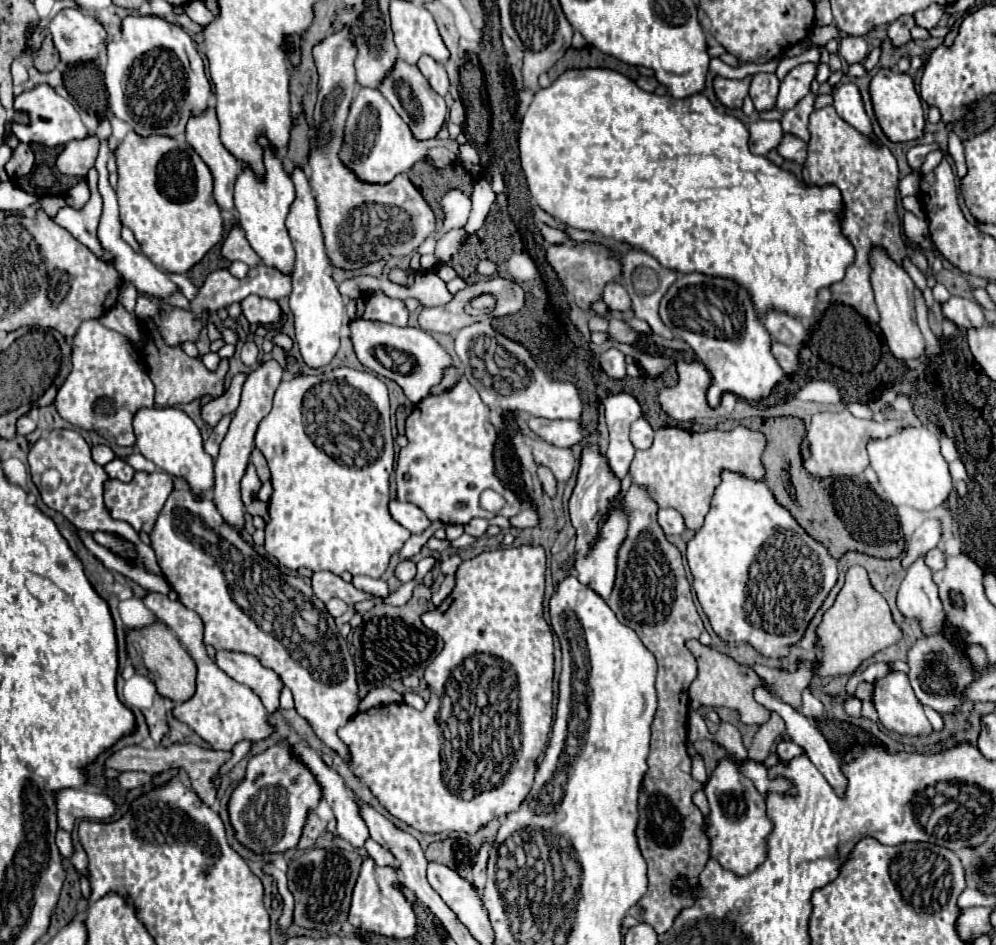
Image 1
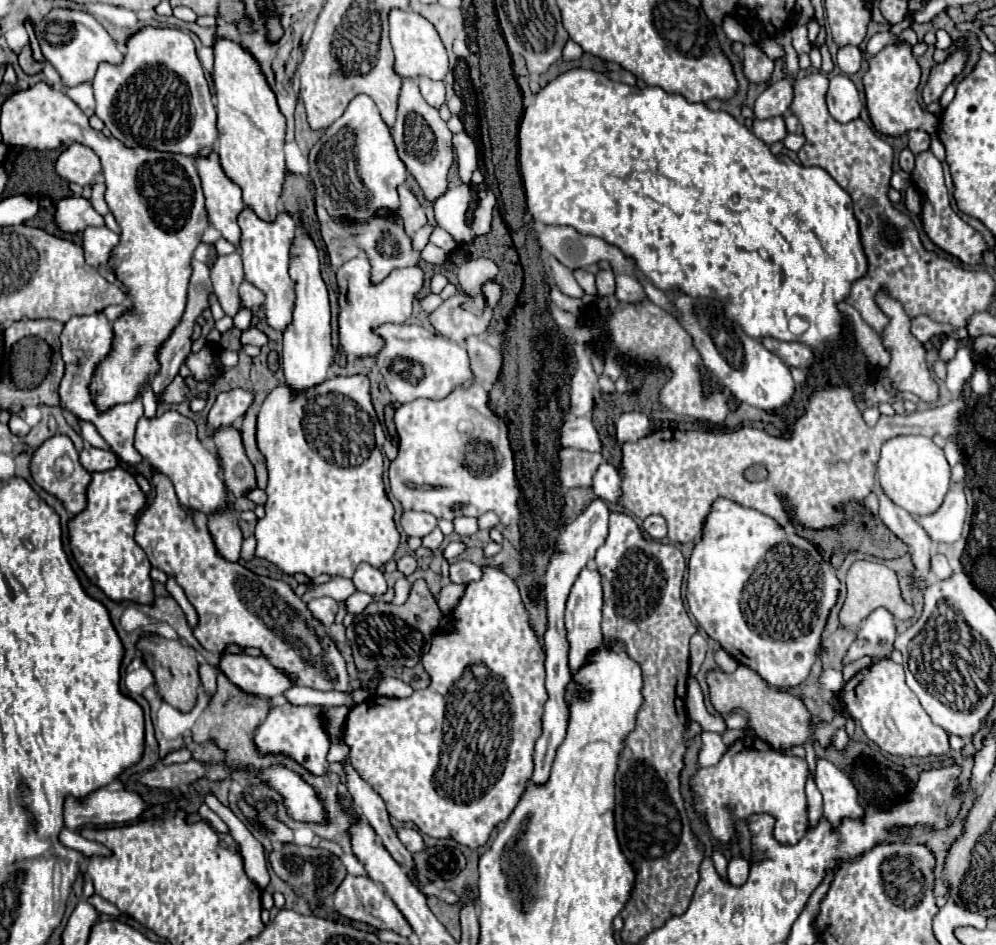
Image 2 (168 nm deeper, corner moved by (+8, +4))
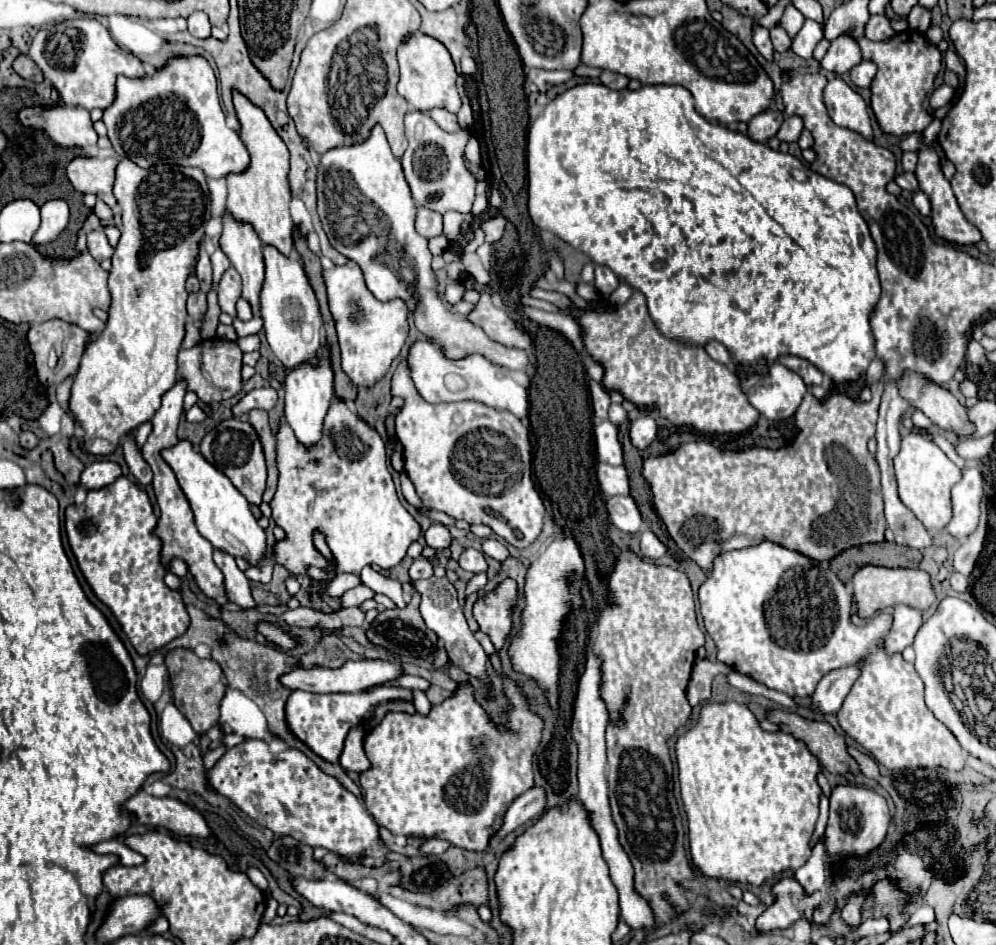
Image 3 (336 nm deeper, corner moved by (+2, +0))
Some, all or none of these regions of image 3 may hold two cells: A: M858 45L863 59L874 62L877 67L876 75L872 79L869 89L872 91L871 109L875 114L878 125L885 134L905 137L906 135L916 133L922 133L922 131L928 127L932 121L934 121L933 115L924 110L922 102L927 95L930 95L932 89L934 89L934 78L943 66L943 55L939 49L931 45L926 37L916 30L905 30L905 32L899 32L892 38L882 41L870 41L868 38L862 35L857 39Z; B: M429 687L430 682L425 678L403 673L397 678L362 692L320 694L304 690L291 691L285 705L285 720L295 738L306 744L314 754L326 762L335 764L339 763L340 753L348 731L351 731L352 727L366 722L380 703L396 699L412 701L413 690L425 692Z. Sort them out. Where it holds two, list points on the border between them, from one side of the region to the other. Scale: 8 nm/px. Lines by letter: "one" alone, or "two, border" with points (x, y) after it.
A: one
B: two, border (369, 689), (385, 685), (410, 688), (412, 690)

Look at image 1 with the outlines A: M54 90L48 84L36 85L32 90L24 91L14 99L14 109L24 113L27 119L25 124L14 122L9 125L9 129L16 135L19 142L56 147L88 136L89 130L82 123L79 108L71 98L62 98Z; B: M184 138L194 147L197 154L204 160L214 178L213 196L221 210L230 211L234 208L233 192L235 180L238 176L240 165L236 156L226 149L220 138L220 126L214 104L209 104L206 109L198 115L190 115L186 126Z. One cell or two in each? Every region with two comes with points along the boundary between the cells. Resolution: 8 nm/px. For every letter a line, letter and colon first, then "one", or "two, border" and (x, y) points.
A: one
B: one

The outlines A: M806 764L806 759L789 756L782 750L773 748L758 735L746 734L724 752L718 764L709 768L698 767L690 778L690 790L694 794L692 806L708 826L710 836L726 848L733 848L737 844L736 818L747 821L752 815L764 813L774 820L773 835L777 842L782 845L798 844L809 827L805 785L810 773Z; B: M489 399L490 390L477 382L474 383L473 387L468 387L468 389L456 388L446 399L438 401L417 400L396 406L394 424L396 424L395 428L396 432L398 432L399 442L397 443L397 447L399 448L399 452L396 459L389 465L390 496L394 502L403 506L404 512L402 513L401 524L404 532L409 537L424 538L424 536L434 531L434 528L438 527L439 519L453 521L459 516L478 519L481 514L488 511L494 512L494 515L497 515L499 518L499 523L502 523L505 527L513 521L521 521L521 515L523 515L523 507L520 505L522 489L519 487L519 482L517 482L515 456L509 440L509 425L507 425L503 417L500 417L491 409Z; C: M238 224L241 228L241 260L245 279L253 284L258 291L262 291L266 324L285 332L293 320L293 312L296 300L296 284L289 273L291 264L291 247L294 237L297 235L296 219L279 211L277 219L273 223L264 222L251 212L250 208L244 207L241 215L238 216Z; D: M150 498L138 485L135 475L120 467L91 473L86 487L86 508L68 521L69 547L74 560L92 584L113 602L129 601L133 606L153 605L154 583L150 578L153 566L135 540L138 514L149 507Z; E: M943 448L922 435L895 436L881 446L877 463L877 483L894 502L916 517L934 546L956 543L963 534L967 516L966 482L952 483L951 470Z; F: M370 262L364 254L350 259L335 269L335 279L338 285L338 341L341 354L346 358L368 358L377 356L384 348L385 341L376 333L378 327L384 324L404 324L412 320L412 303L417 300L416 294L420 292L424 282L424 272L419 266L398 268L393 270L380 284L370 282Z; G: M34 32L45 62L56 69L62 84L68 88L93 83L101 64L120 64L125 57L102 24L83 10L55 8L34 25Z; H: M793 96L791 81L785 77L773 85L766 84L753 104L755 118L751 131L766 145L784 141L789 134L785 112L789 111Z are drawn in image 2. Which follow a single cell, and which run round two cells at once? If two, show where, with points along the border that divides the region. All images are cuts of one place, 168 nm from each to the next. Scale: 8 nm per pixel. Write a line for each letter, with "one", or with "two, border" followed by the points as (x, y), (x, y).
A: one
B: two, border (404, 511), (406, 509), (428, 511), (438, 519)
C: one
D: one
E: two, border (952, 483), (938, 509), (932, 513), (916, 517)
F: one
G: one
H: two, border (784, 115), (774, 115), (766, 119), (754, 118)

